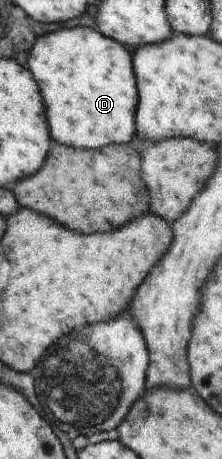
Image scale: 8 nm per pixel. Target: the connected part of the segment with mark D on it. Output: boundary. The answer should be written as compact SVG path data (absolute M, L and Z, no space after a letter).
M89 27L59 29L34 39L26 67L41 89L52 141L97 150L110 144L130 144L136 139L137 83L132 57L120 42Z

